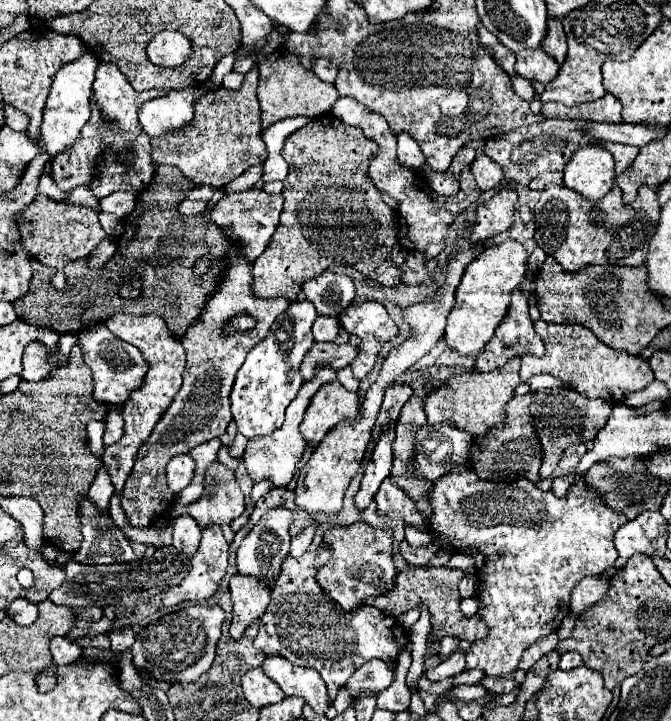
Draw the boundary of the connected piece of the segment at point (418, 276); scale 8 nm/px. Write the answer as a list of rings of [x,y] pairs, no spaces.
[[[412,252],[408,260],[402,266],[402,280],[410,286],[422,286],[428,282],[428,270],[426,270],[426,254],[424,252]]]

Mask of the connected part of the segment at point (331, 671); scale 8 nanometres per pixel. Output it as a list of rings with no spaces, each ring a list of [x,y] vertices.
[[[310,550],[300,558],[288,558],[282,564],[282,572],[272,586],[270,604],[260,620],[260,632],[254,638],[256,648],[268,656],[284,656],[296,666],[312,666],[318,670],[328,688],[328,700],[334,702],[338,690],[346,686],[348,678],[364,662],[372,658],[384,660],[390,670],[396,670],[400,650],[406,648],[406,634],[398,620],[380,612],[380,608],[364,606],[356,612],[342,610],[330,596],[316,584],[318,566],[324,566],[330,558],[326,550]]]

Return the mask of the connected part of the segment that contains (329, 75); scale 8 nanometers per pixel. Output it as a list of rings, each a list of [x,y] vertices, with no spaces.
[[[324,58],[316,60],[316,64],[312,64],[312,72],[324,82],[334,84],[334,80],[336,80],[336,66],[330,60],[324,60]]]

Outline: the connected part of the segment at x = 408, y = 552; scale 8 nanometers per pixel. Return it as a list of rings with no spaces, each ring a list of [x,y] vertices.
[[[460,464],[450,474],[436,480],[430,502],[434,508],[434,516],[430,518],[430,534],[434,538],[434,546],[412,548],[402,542],[400,554],[412,566],[428,564],[440,548],[454,548],[456,552],[470,554],[476,560],[476,576],[480,582],[480,588],[476,592],[480,600],[478,612],[490,626],[490,634],[486,640],[478,640],[472,644],[466,656],[466,670],[482,668],[488,676],[508,676],[510,672],[514,672],[524,650],[530,648],[538,638],[552,634],[552,630],[560,626],[562,618],[570,612],[568,602],[572,588],[582,578],[590,574],[602,574],[616,562],[618,552],[612,538],[614,532],[628,522],[624,514],[614,512],[604,504],[602,496],[588,486],[584,476],[576,478],[568,492],[558,498],[552,492],[536,488],[526,478],[514,482],[480,480],[470,464]]]

